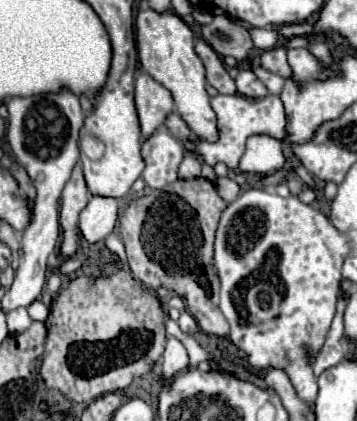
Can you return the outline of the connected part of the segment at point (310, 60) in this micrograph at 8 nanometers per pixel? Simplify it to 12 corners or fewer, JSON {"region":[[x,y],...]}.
{"region":[[289,48],[295,81],[323,79],[331,71],[306,48]]}

